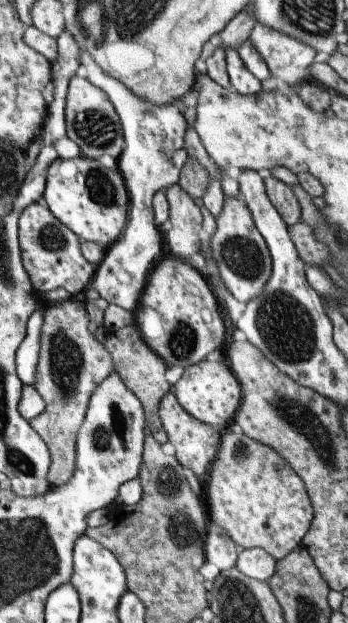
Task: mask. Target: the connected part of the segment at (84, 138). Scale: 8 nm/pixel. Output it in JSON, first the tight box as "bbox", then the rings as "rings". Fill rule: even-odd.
{"bbox":[64,75,124,160],"rings":[[[73,75],[68,86],[64,113],[66,135],[79,145],[83,156],[96,160],[102,154],[110,154],[116,159],[120,156],[124,149],[122,122],[103,89],[96,87],[88,78]]]}

